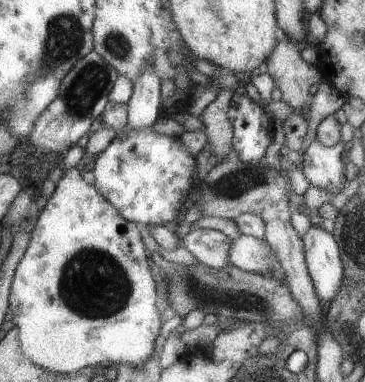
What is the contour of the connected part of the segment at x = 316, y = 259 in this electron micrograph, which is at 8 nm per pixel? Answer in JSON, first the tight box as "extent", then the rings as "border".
{"extent":[302,223,343,303],"border":[[[312,223],[303,235],[302,247],[317,299],[331,303],[343,281],[343,261],[337,241],[331,230],[319,229]]]}

